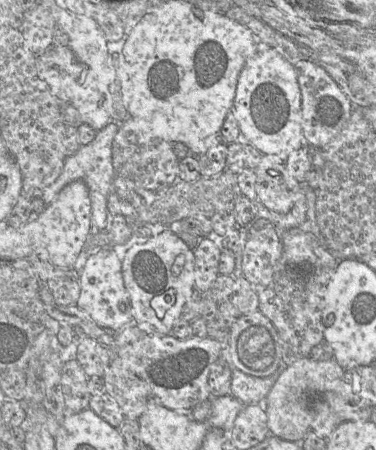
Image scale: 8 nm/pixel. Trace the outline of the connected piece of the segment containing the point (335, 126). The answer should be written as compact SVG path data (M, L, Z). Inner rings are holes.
M301 59L294 67L301 90L304 141L313 149L321 149L346 125L353 111L353 104L327 71L311 59Z

